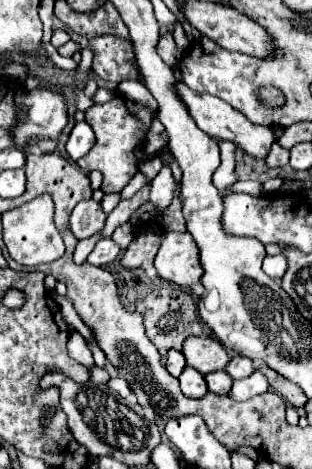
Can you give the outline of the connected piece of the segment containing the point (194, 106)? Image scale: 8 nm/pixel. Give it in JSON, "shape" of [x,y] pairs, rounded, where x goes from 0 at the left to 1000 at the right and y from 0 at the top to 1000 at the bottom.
{"shape":[[[571,175],[571,200],[590,213],[609,247],[628,256],[628,269],[641,277],[654,277],[667,290],[699,294],[699,299],[731,299],[744,307],[756,307],[756,316],[782,320],[795,333],[814,333],[827,341],[846,341],[865,324],[865,311],[878,303],[878,286],[865,273],[853,269],[814,269],[801,256],[788,256],[769,239],[756,239],[744,226],[731,226],[718,213],[673,205],[673,200],[635,200],[615,196],[603,188],[590,188],[590,179]]]}

